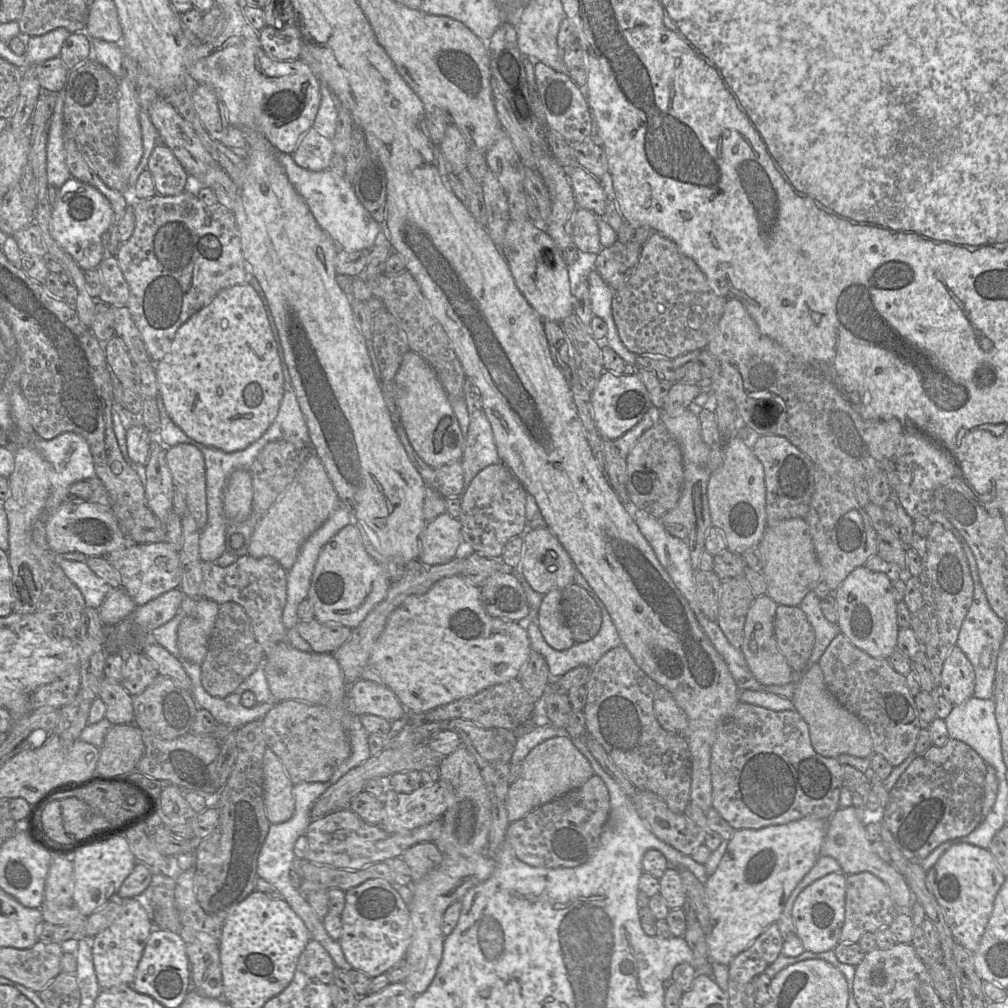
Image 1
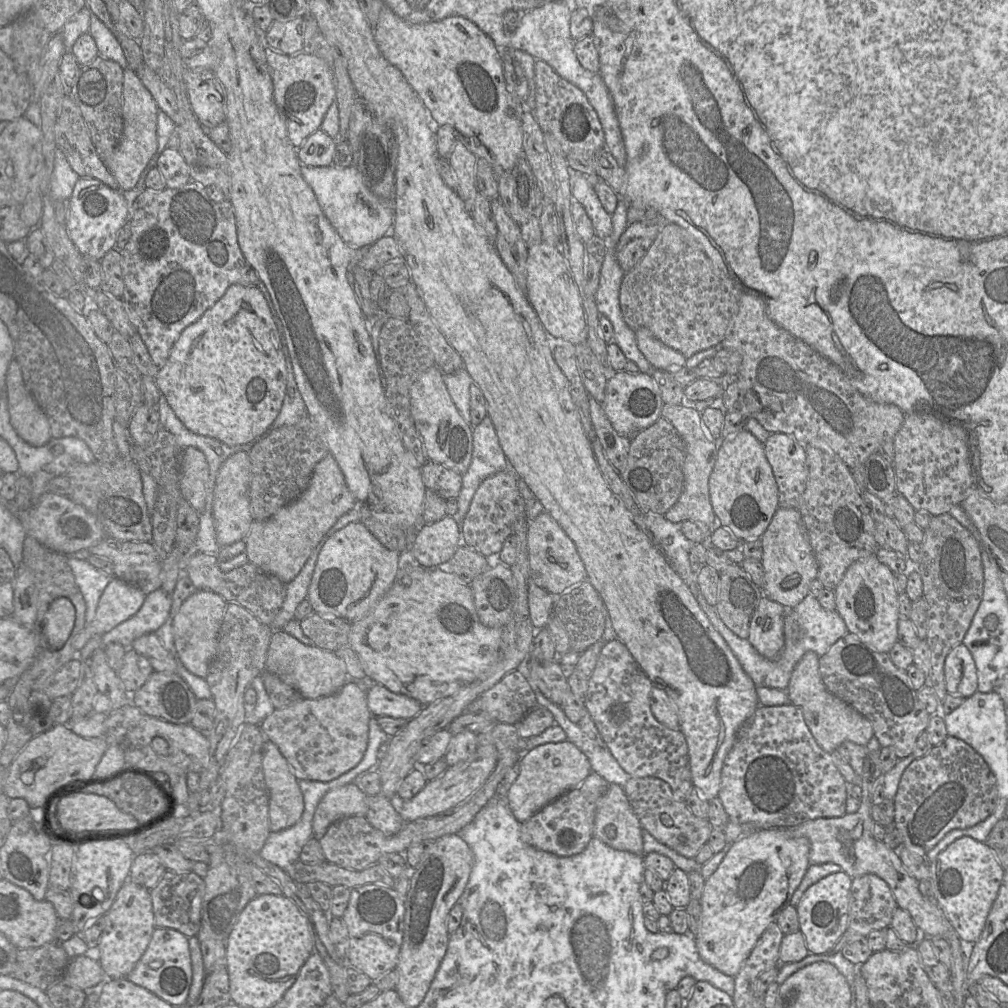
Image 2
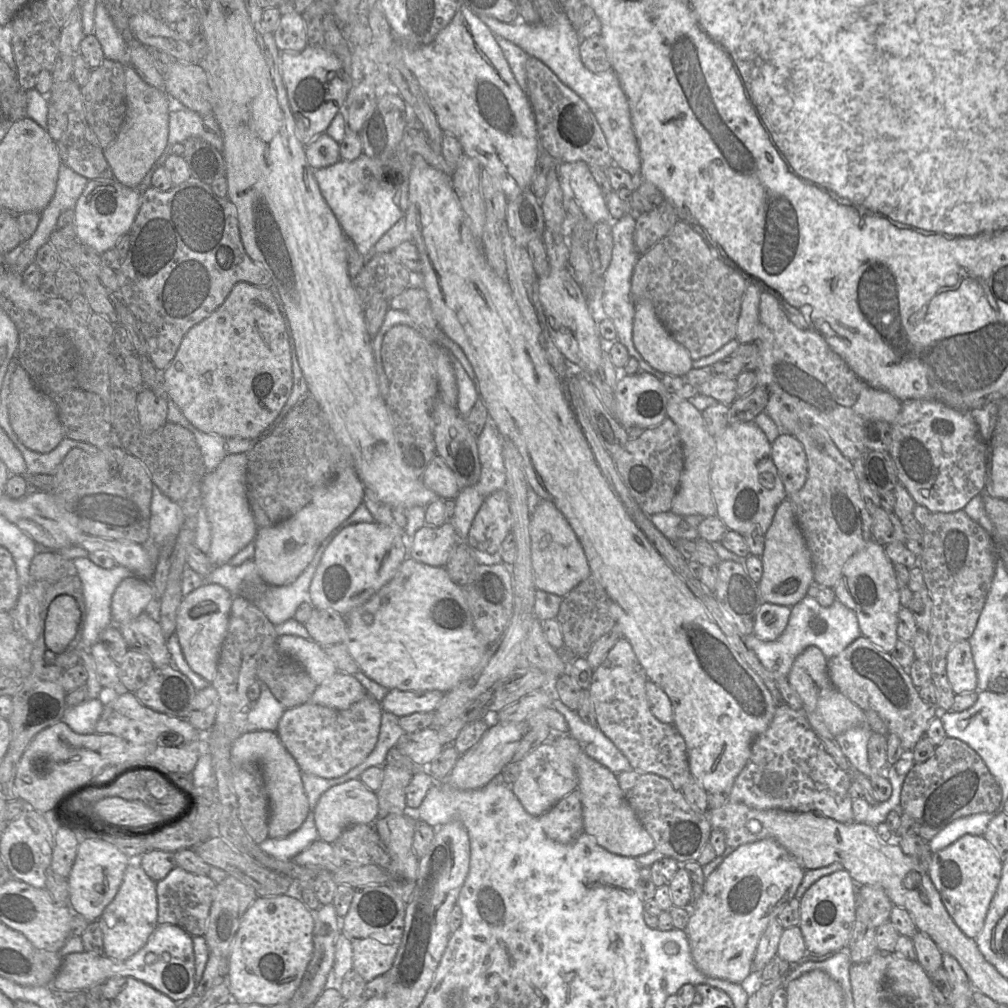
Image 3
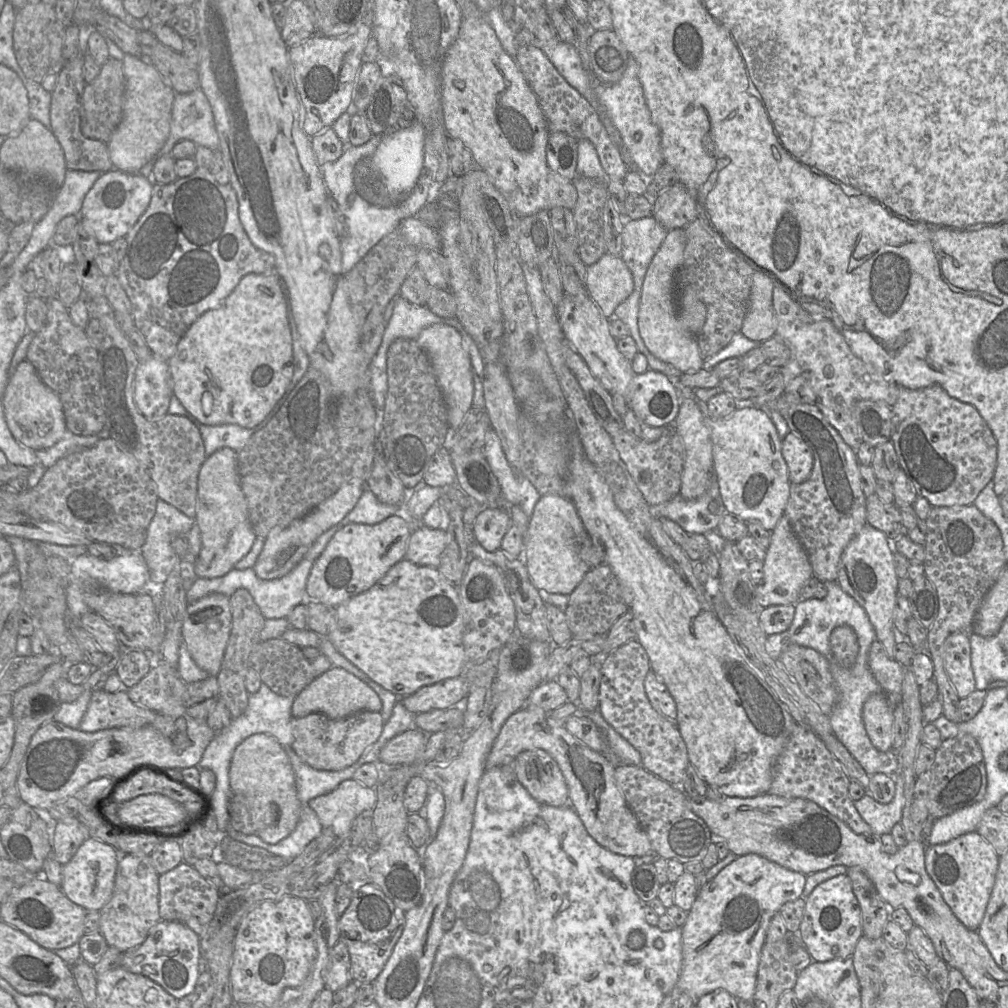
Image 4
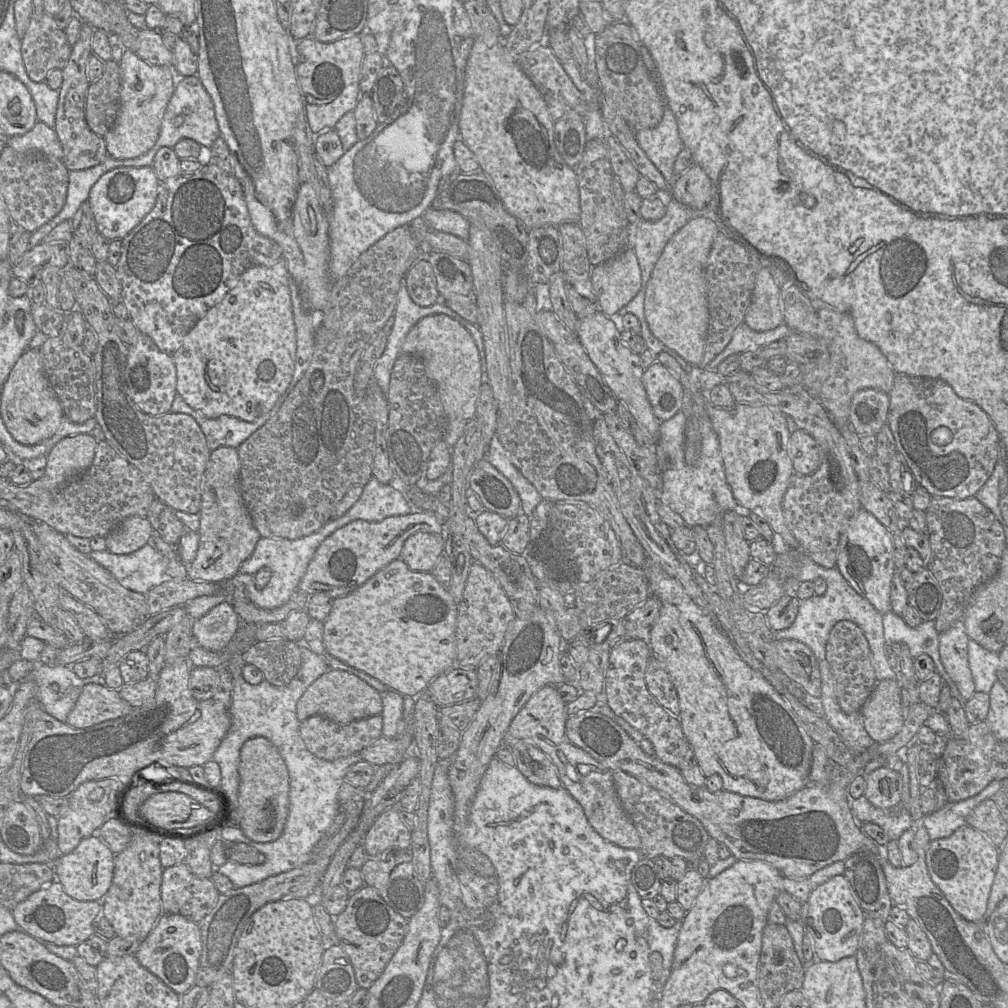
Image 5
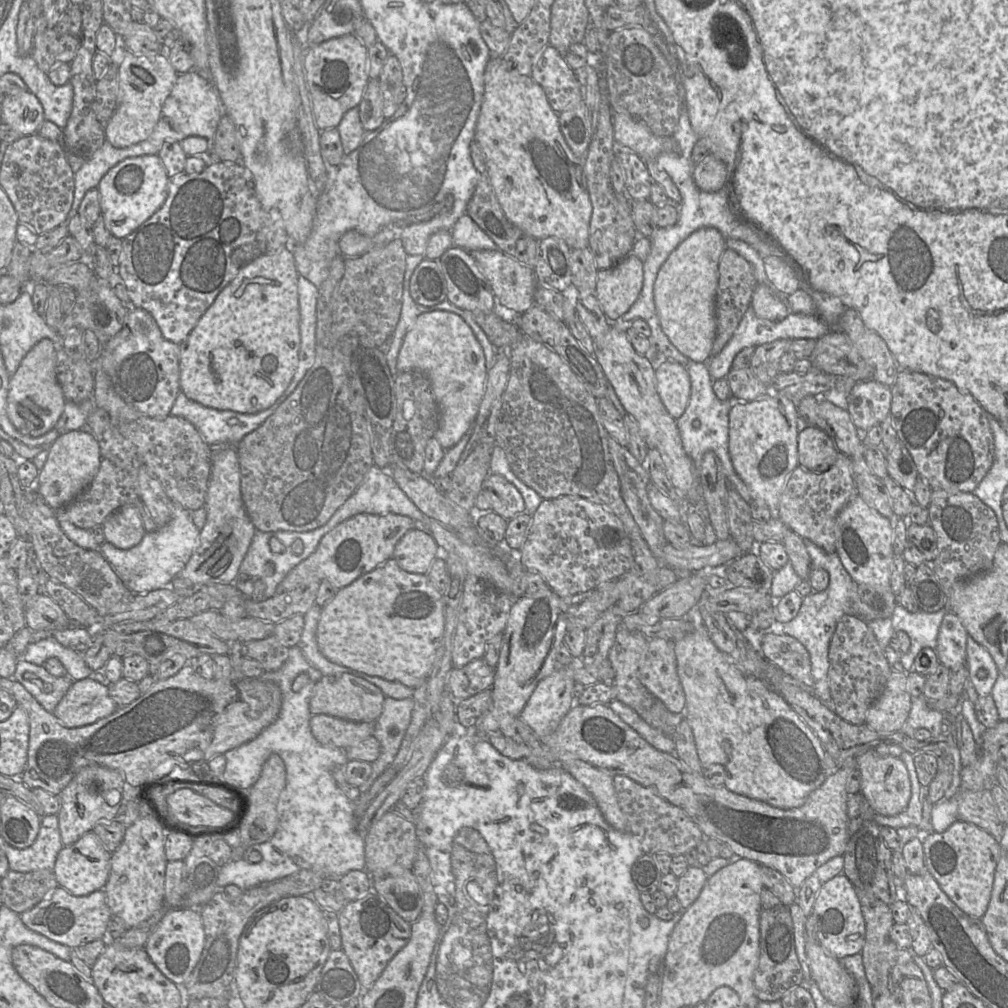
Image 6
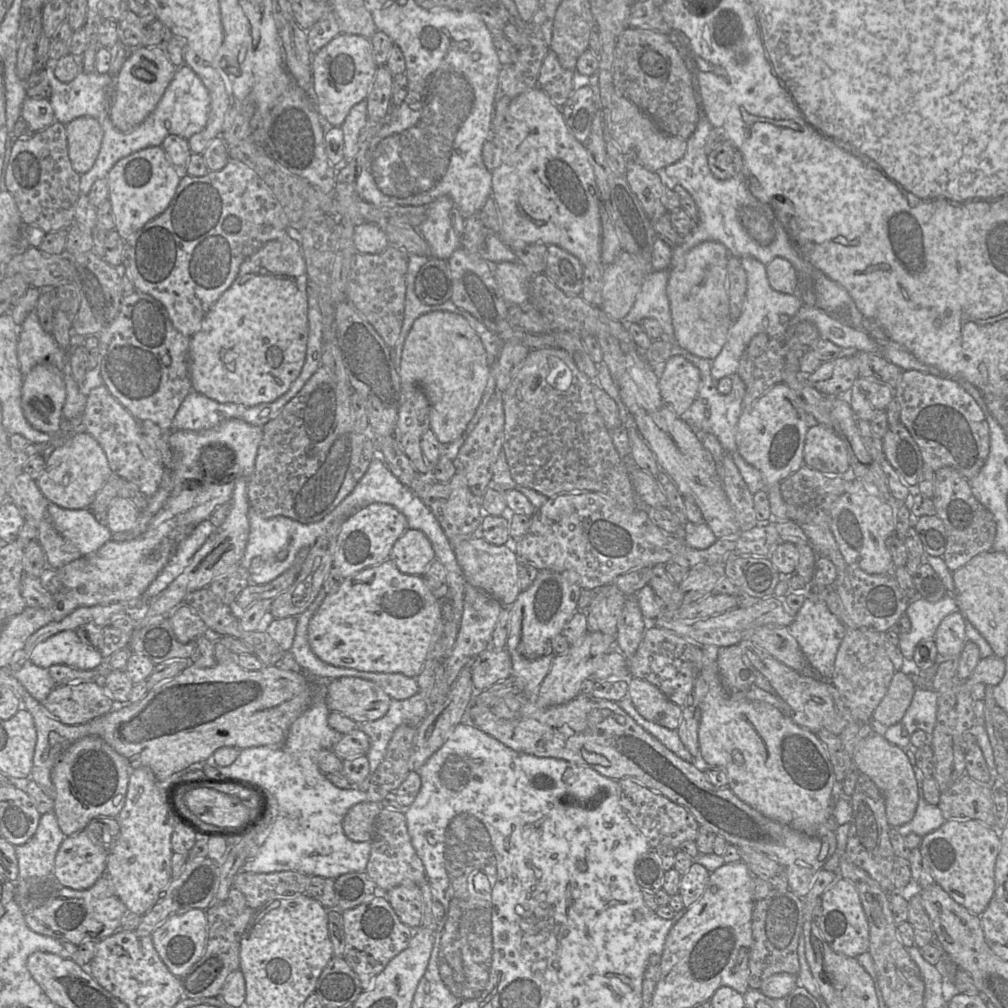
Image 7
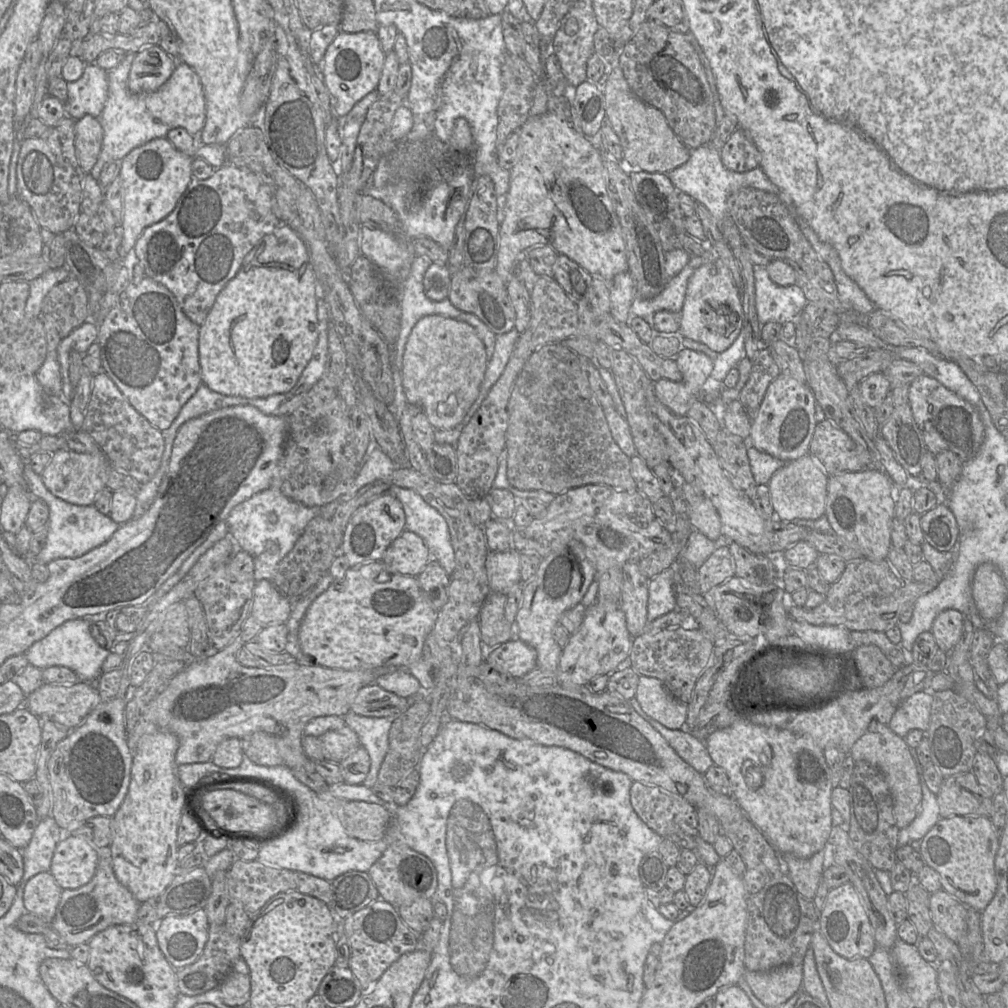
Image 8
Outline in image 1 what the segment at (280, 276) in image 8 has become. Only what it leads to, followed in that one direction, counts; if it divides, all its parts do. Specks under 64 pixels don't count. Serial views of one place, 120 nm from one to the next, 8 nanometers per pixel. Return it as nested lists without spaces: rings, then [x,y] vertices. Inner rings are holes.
[[[250,284],[222,290],[176,331],[162,360],[154,362],[159,397],[171,420],[190,438],[231,453],[257,441],[274,421],[283,395],[284,375],[261,298]]]

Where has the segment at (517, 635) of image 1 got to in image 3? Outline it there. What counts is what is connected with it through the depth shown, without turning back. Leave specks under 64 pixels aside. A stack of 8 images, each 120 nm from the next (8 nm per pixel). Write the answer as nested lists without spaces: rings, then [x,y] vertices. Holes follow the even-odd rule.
[[[407,557],[400,565],[394,577],[367,602],[353,609],[346,617],[347,634],[344,640],[350,655],[356,661],[361,672],[368,678],[388,690],[397,689],[400,691],[430,691],[438,690],[447,693],[460,682],[469,678],[481,663],[483,656],[488,648],[478,635],[472,620],[472,616],[465,598],[464,590],[450,578],[445,567],[430,566],[417,562]]]

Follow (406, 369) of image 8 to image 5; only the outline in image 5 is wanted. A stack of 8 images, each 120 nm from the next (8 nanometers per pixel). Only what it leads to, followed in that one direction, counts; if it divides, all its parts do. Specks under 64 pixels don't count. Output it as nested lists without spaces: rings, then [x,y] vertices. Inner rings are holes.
[[[445,314],[422,318],[407,334],[402,353],[421,358],[426,372],[435,383],[446,415],[446,433],[443,441],[453,447],[469,420],[476,417],[476,404],[481,387],[481,363],[478,348],[471,334],[459,322]]]

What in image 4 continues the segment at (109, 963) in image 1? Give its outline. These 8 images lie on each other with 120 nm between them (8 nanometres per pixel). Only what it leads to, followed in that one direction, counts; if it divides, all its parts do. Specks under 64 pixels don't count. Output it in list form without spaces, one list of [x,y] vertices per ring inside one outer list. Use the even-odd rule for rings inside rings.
[[[120,854],[112,895],[99,912],[100,932],[109,946],[126,952],[146,939],[150,929],[160,920],[159,874],[149,856]]]

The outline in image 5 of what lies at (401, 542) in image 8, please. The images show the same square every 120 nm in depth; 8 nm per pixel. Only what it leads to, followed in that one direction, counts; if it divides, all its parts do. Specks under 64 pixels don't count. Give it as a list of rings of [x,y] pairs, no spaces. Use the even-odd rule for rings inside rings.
[[[418,531],[405,540],[400,559],[413,571],[431,572],[443,552],[442,535]]]

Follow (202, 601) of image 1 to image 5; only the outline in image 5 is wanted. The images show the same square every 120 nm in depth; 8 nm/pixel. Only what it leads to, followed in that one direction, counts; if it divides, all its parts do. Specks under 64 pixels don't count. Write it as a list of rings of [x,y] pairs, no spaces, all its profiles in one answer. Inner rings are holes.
[[[225,600],[194,620],[192,633],[196,645],[209,651],[219,651],[231,642],[241,624],[230,600]]]

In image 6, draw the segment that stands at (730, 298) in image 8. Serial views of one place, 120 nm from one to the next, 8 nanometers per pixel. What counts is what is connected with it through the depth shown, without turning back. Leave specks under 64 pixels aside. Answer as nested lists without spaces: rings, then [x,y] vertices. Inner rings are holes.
[[[716,228],[695,230],[670,253],[654,283],[654,302],[663,332],[683,355],[695,362],[703,363],[711,354],[716,335],[718,264],[726,246]]]

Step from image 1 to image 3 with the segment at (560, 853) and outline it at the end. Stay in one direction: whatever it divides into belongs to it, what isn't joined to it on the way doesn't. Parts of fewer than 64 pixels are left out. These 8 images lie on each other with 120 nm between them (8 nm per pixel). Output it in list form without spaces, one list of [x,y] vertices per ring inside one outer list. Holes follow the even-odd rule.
[[[575,789],[538,817],[546,836],[560,844],[574,842],[584,831],[581,794]]]

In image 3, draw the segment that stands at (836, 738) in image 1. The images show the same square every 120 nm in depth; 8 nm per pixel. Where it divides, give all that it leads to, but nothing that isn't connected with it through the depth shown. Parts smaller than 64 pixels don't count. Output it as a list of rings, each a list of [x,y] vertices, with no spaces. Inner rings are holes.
[[[809,646],[795,658],[788,674],[788,681],[799,695],[807,719],[819,719],[831,735],[836,737],[852,727],[867,723],[865,711],[831,683],[828,659],[818,647]]]

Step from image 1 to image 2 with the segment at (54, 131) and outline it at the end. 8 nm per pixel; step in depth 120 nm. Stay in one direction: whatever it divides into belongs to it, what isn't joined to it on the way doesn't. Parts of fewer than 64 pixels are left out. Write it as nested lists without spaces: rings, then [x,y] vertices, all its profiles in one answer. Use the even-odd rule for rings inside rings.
[[[56,148],[54,168],[48,187],[48,195],[52,201],[70,199],[74,186],[80,176],[71,168],[63,152]]]

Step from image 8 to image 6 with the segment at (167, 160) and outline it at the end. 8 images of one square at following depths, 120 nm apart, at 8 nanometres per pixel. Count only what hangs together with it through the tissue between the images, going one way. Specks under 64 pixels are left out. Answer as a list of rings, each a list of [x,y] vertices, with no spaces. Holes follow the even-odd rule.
[[[158,155],[128,158],[112,167],[97,187],[101,217],[111,235],[123,240],[149,219],[165,202],[168,181]]]

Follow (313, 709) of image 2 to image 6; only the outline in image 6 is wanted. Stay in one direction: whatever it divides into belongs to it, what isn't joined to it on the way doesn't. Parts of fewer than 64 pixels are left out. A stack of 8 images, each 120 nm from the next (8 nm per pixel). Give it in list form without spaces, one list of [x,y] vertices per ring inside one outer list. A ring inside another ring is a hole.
[[[318,714],[311,716],[310,729],[321,745],[347,749],[371,736],[374,722],[354,722]]]

